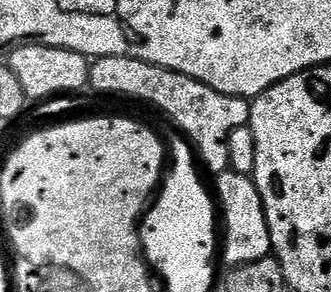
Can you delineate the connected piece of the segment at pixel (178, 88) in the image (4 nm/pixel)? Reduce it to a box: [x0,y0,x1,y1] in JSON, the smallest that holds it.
[88,56,252,174]

